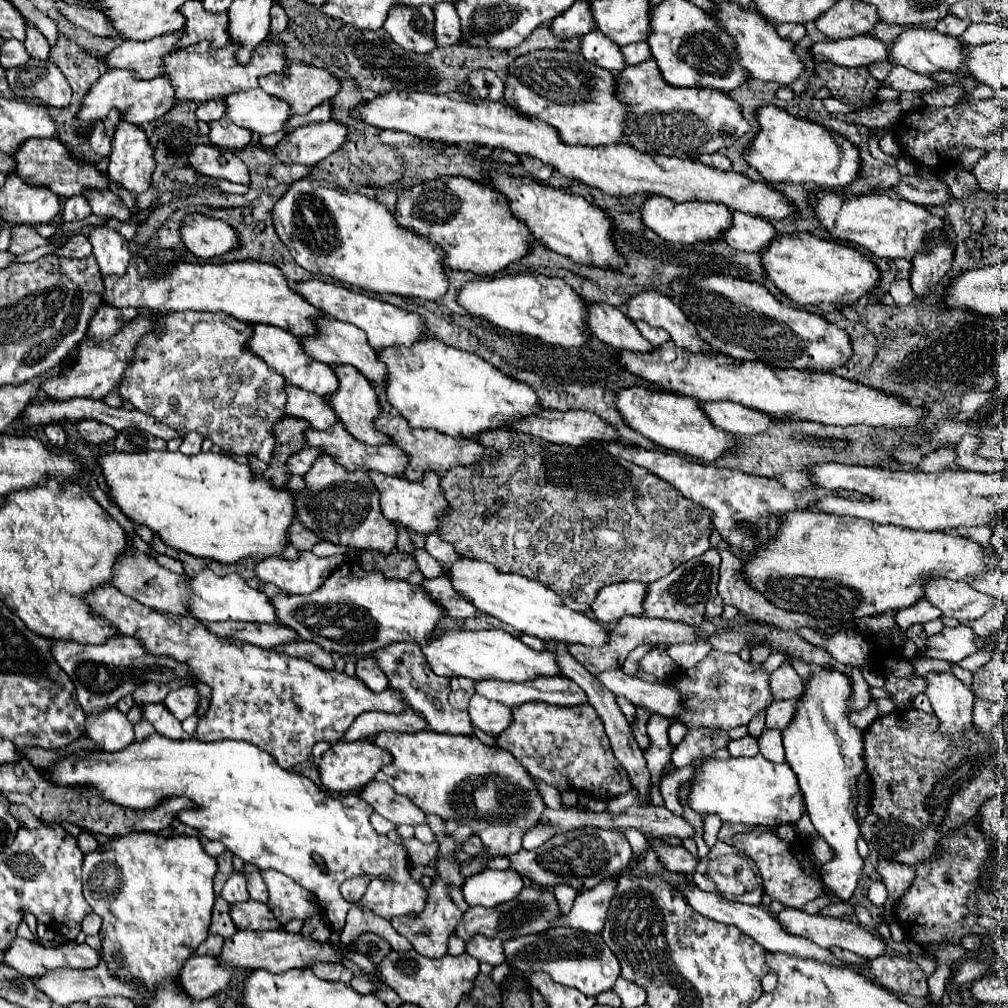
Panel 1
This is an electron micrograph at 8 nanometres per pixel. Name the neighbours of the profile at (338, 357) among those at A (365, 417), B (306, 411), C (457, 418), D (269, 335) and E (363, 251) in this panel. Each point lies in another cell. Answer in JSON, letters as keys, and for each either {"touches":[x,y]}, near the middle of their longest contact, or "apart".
{"A":{"touches":[354,368]},"B":"apart","C":{"touches":[384,364]},"D":{"touches":[311,356]},"E":"apart"}

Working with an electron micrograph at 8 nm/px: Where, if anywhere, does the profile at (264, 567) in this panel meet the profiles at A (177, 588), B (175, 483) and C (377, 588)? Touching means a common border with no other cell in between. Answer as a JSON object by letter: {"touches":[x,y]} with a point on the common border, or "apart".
{"A":"apart","B":{"touches":[272,555]},"C":{"touches":[322,581]}}

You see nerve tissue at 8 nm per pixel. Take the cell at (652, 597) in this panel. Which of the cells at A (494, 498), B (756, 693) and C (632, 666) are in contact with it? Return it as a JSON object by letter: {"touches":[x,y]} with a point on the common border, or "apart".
{"A":{"touches":[679,566]},"B":"apart","C":"apart"}

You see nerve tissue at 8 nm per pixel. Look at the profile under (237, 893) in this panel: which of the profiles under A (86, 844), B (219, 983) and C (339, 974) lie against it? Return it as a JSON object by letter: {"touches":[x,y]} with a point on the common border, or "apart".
{"A":"apart","B":"apart","C":"apart"}

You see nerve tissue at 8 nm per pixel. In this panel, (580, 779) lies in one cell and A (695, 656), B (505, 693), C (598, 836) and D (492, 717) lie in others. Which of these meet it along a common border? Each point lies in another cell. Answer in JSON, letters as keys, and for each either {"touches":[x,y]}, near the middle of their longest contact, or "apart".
{"A":"apart","B":{"touches":[549,704]},"C":"apart","D":{"touches":[509,726]}}

